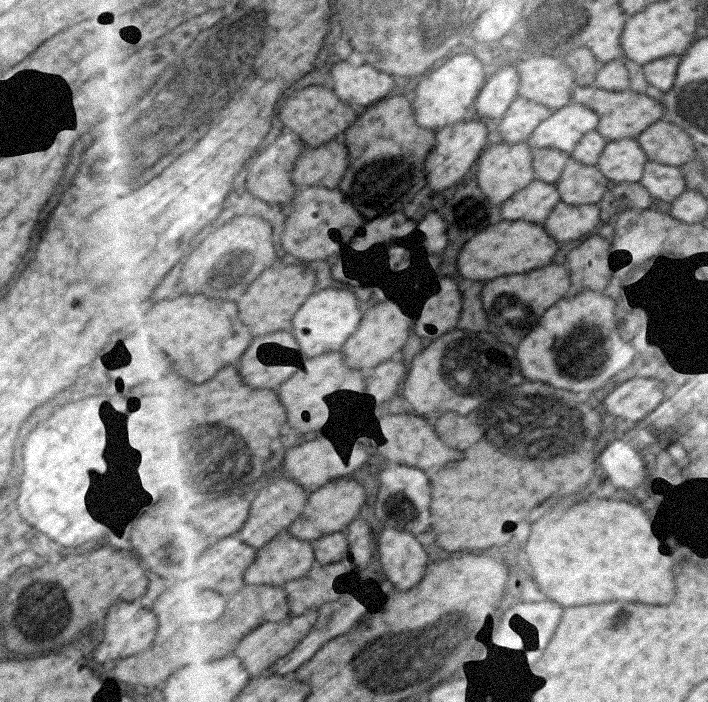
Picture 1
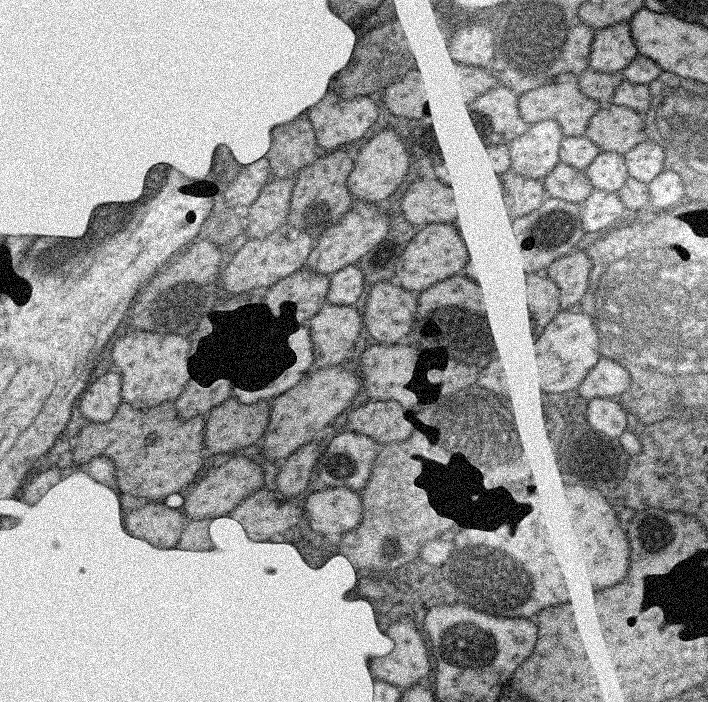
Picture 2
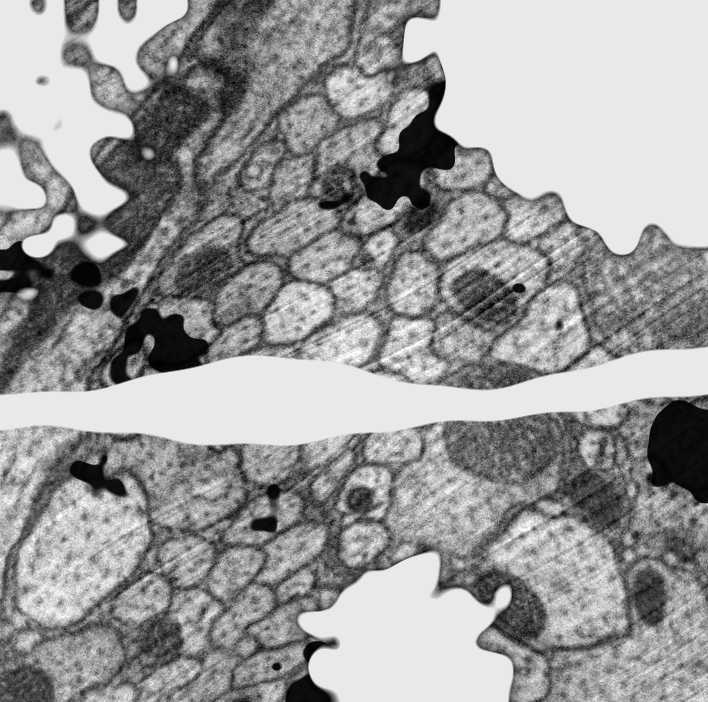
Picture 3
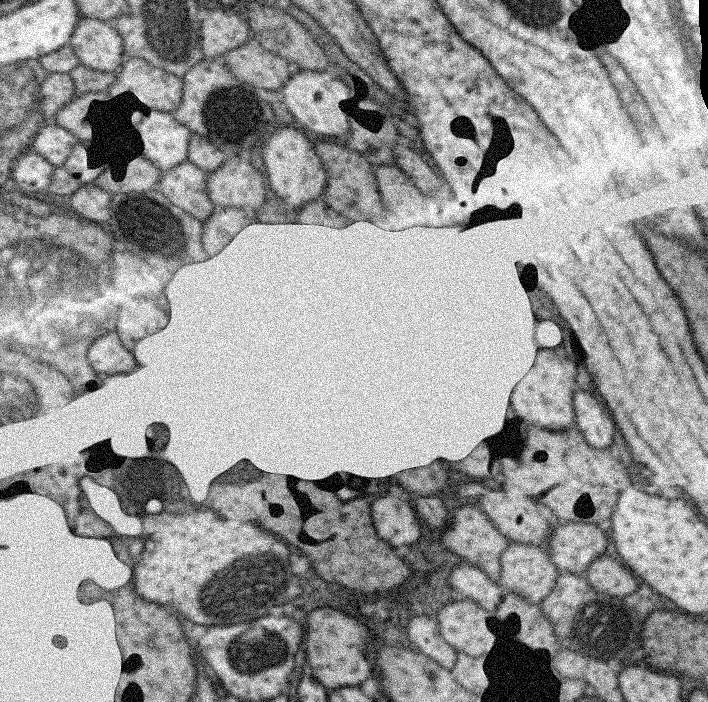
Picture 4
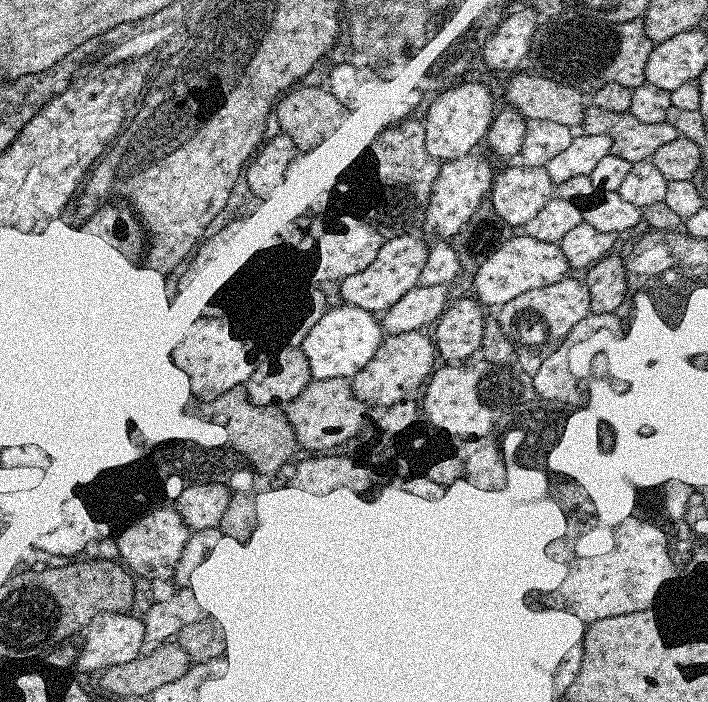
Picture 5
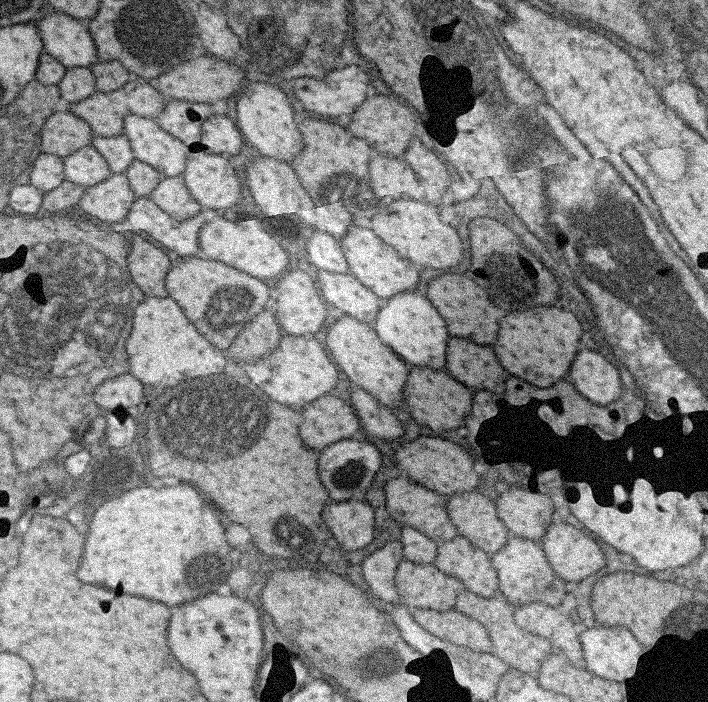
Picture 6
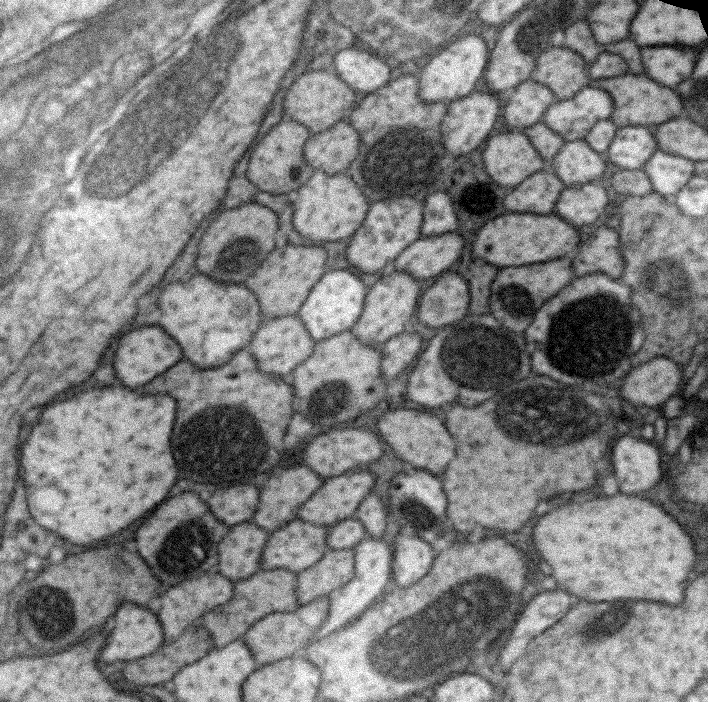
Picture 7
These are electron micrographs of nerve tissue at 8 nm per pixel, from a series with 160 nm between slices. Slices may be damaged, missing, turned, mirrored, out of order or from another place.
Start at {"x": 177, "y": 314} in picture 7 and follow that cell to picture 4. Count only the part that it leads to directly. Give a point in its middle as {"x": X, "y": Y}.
{"x": 540, "y": 392}

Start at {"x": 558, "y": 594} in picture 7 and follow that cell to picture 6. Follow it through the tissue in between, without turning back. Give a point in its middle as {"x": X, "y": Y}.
{"x": 218, "y": 638}

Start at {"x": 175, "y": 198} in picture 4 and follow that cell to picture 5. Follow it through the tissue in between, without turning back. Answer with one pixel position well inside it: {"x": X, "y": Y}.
{"x": 557, "y": 218}

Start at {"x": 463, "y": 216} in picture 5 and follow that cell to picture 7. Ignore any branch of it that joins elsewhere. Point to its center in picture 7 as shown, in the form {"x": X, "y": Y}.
{"x": 468, "y": 122}

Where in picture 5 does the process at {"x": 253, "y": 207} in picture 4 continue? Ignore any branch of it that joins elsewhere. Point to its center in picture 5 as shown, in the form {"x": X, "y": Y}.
{"x": 519, "y": 193}

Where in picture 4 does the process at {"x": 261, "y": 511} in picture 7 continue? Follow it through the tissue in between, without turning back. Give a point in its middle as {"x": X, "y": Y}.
{"x": 526, "y": 570}

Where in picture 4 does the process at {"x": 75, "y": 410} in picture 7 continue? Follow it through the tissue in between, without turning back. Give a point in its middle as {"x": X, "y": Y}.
{"x": 661, "y": 542}

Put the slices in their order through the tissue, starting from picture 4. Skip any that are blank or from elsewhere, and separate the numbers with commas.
4, 2, 3, 6, 5, 1, 7

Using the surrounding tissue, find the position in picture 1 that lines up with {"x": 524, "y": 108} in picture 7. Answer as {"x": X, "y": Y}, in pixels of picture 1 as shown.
{"x": 525, "y": 116}

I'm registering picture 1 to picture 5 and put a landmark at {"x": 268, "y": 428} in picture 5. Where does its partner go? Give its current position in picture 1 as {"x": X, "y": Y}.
{"x": 247, "y": 417}

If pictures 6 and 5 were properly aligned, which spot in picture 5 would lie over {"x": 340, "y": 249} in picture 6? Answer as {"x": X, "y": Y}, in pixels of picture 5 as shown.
{"x": 409, "y": 275}

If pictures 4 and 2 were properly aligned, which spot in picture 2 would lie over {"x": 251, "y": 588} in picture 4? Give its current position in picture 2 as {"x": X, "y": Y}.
{"x": 475, "y": 580}

